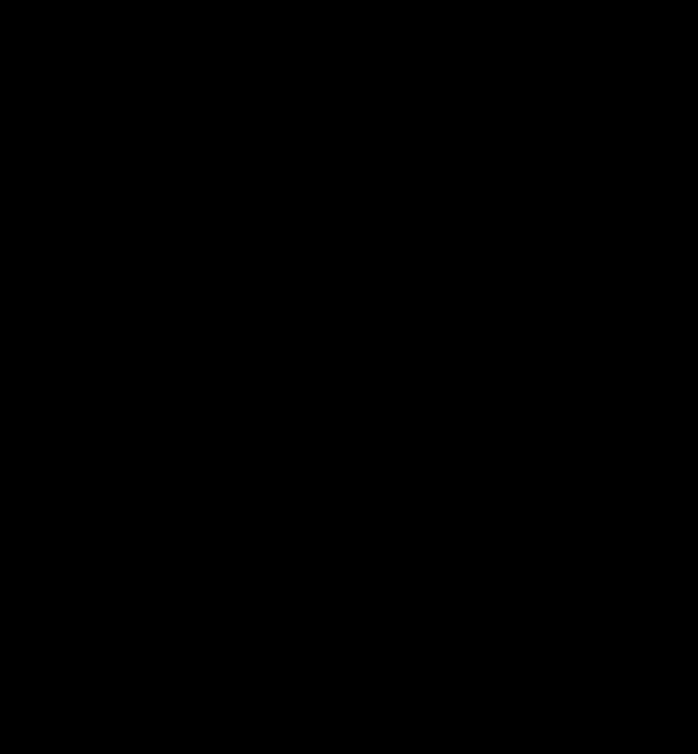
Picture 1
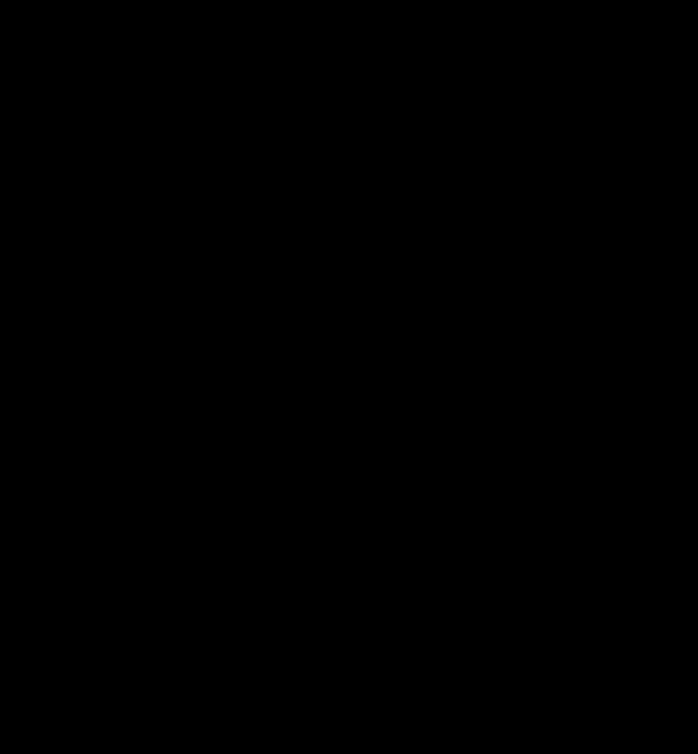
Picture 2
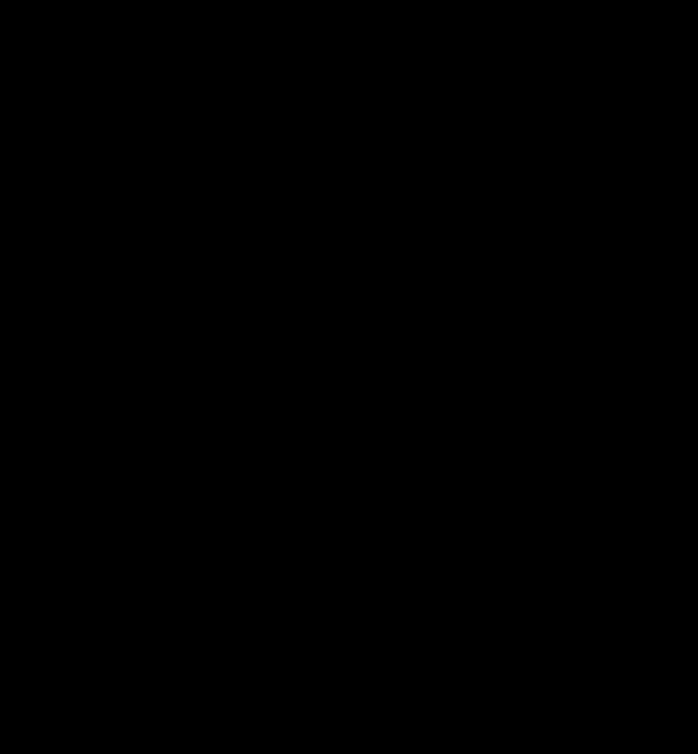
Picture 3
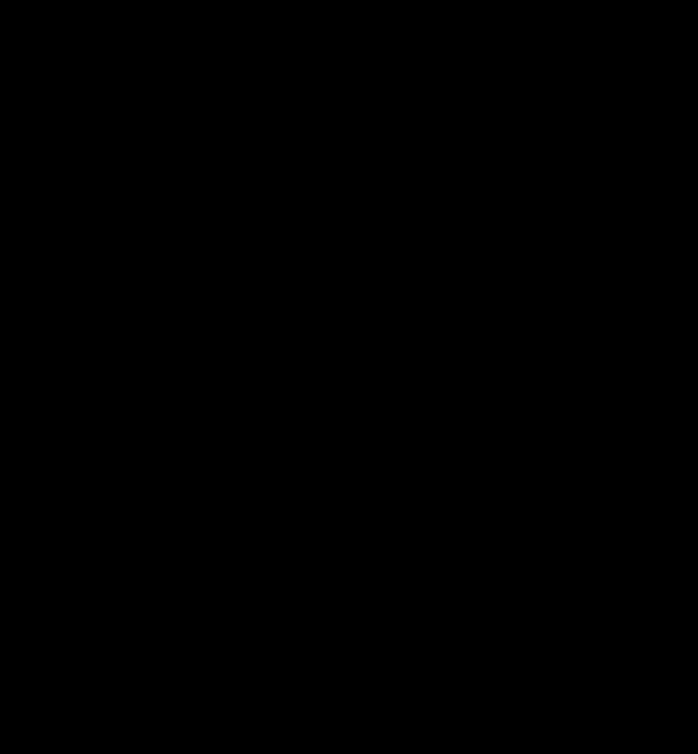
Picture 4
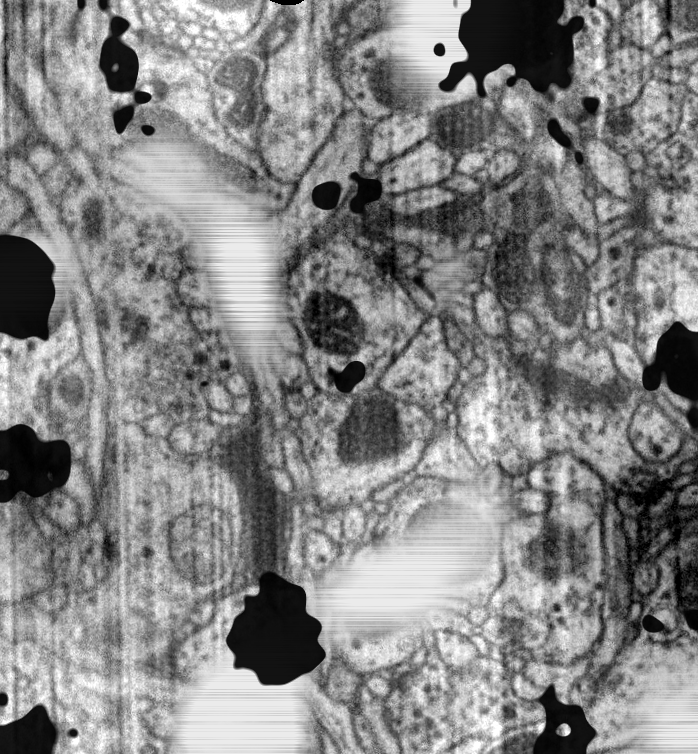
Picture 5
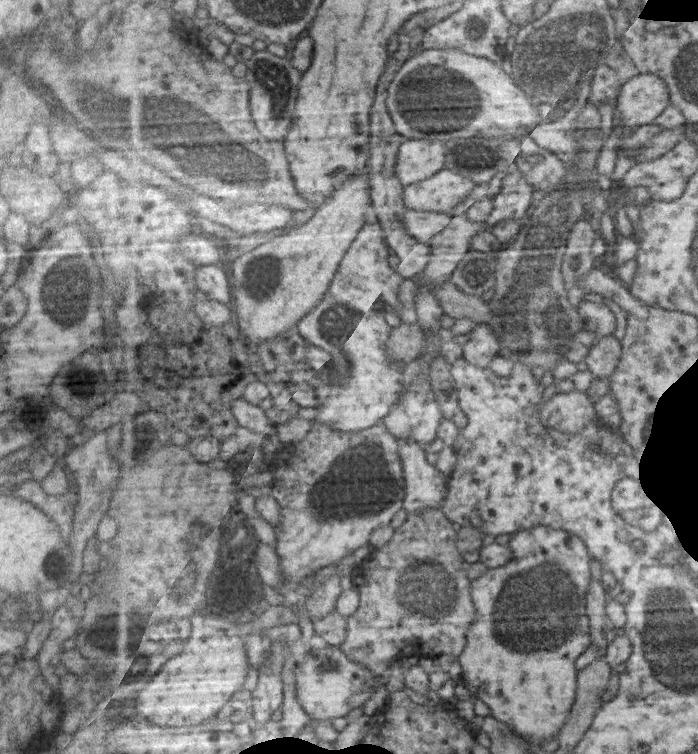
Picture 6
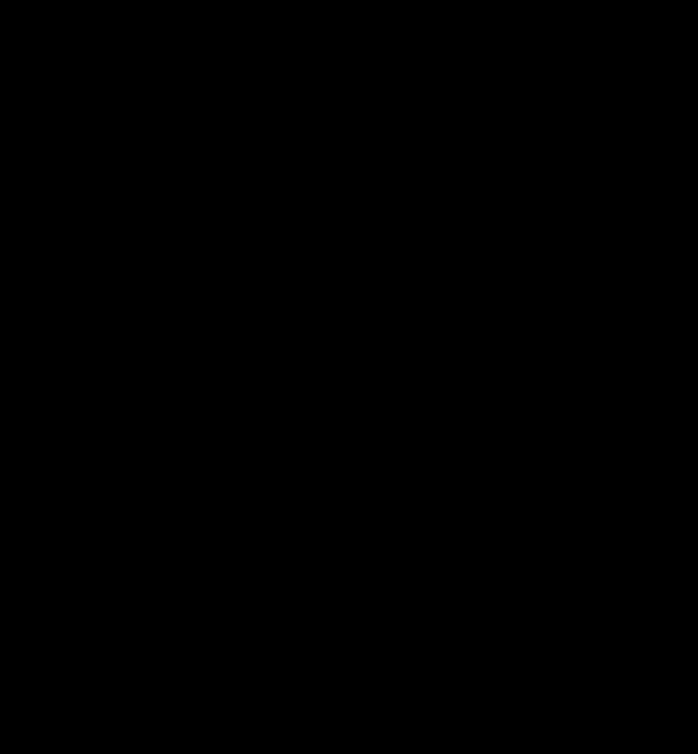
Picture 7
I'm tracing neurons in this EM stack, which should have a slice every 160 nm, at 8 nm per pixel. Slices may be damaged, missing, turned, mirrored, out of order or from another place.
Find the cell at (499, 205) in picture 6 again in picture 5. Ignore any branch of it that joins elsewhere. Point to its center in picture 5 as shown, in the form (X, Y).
(514, 109)

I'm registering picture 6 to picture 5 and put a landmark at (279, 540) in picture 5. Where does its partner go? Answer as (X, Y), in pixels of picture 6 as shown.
(258, 576)

